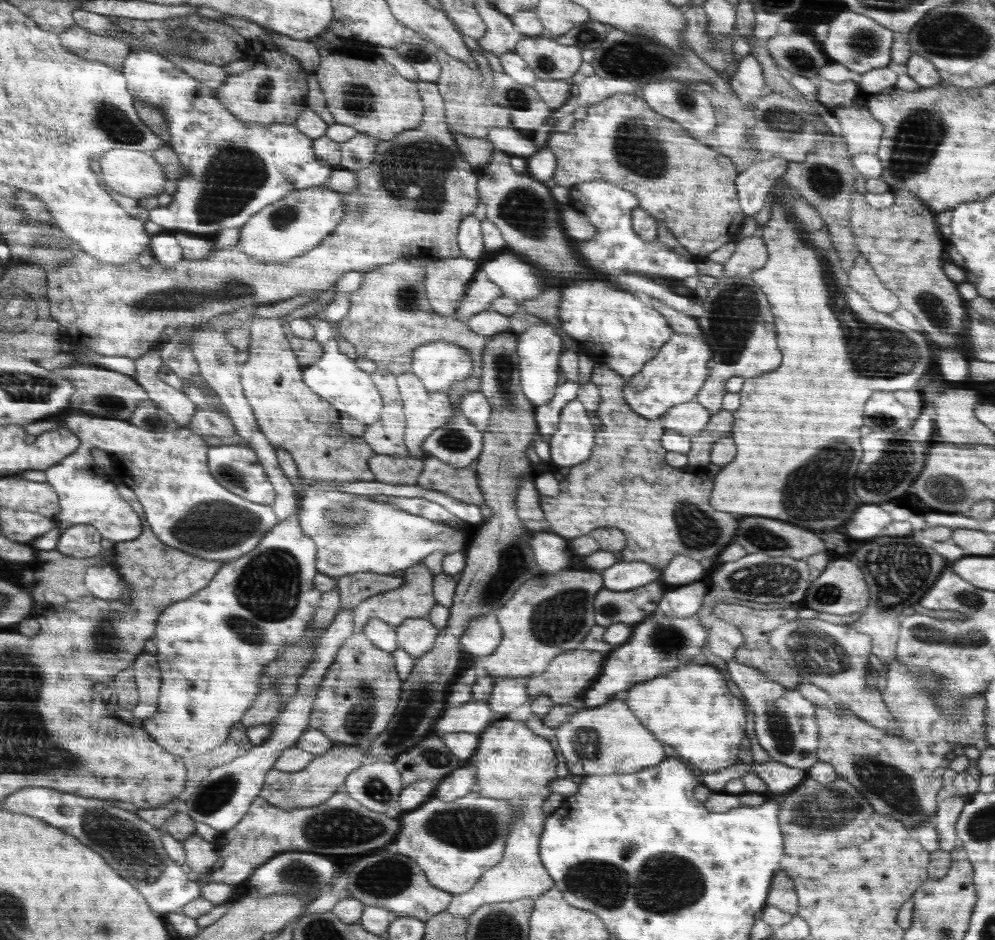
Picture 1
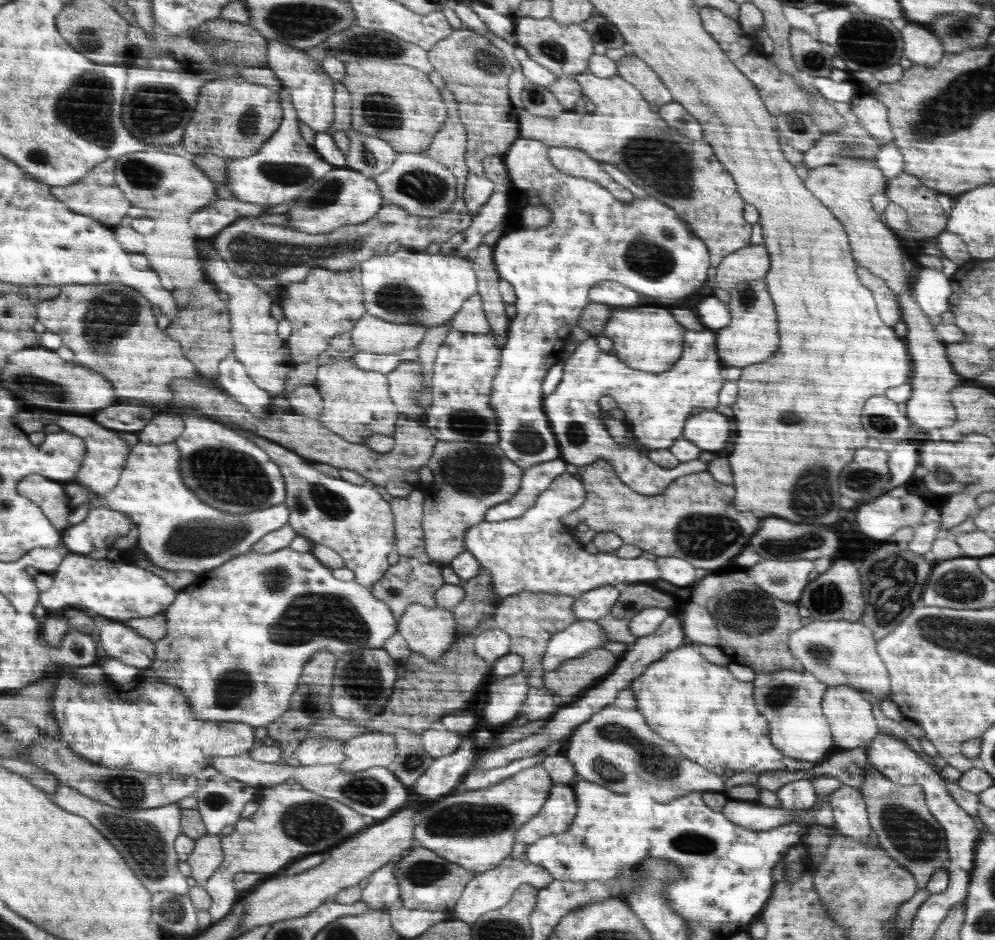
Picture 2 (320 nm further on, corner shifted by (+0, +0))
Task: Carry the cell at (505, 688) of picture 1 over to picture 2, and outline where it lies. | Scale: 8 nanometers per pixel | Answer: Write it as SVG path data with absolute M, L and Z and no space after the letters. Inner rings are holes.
M579 620L549 640L541 660L542 672L557 669L562 661L576 658L593 648L613 646L597 621Z

